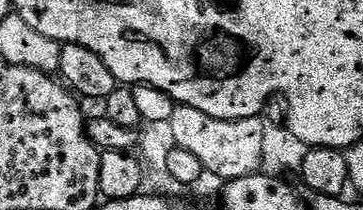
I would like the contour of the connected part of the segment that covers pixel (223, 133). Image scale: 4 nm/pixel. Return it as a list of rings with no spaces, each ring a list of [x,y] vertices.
[[[175,105],[170,124],[177,147],[198,158],[205,171],[211,176],[227,182],[239,177],[253,175],[262,166],[262,124],[261,117],[250,119],[214,119],[200,110],[184,105]]]

